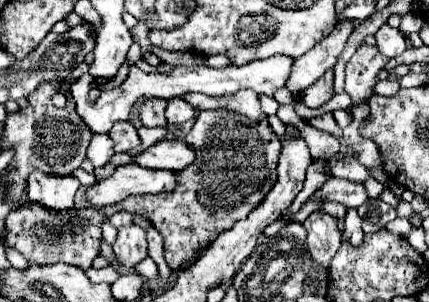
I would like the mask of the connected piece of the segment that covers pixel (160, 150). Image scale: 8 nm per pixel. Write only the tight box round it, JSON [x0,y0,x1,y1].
[136,139,194,171]

